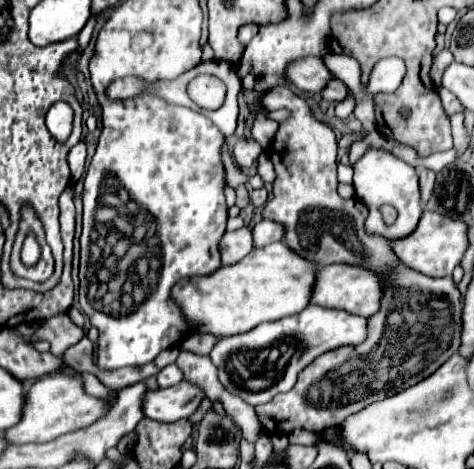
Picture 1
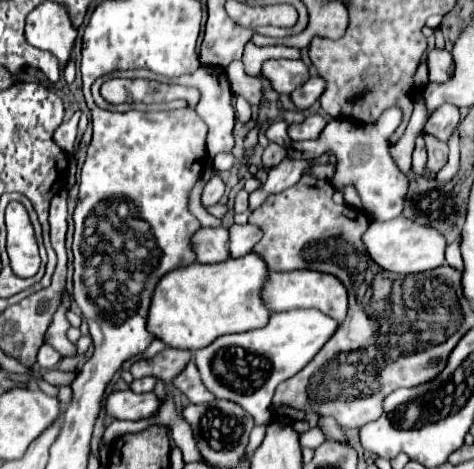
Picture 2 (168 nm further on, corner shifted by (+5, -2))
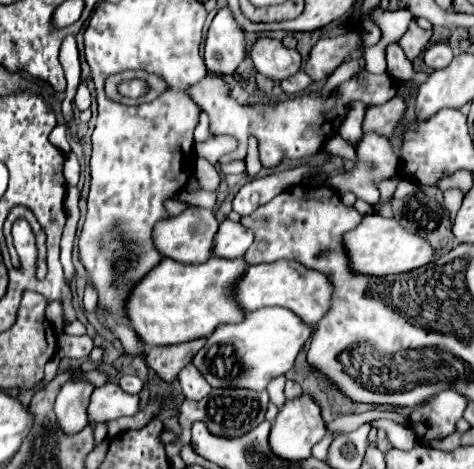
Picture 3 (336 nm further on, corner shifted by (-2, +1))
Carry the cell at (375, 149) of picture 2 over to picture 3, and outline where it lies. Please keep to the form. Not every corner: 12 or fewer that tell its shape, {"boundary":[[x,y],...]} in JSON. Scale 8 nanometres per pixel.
{"boundary":[[364,133],[356,165],[330,179],[336,193],[376,205],[400,159],[388,137]]}

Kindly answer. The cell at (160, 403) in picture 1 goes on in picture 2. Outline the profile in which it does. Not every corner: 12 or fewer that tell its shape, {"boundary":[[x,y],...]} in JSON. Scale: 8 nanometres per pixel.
{"boundary":[[115,390],[105,398],[113,420],[141,420],[161,400],[147,392]]}

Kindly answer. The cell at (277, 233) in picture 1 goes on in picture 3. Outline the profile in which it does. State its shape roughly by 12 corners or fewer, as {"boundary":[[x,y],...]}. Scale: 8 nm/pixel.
{"boundary":[[226,219],[216,233],[214,255],[244,257],[254,233]]}

